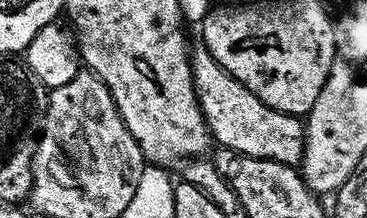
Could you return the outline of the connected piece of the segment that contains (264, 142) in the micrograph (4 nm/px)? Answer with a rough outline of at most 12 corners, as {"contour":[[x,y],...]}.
{"contour":[[196,45],[194,88],[217,147],[293,168],[305,123],[262,104]]}

